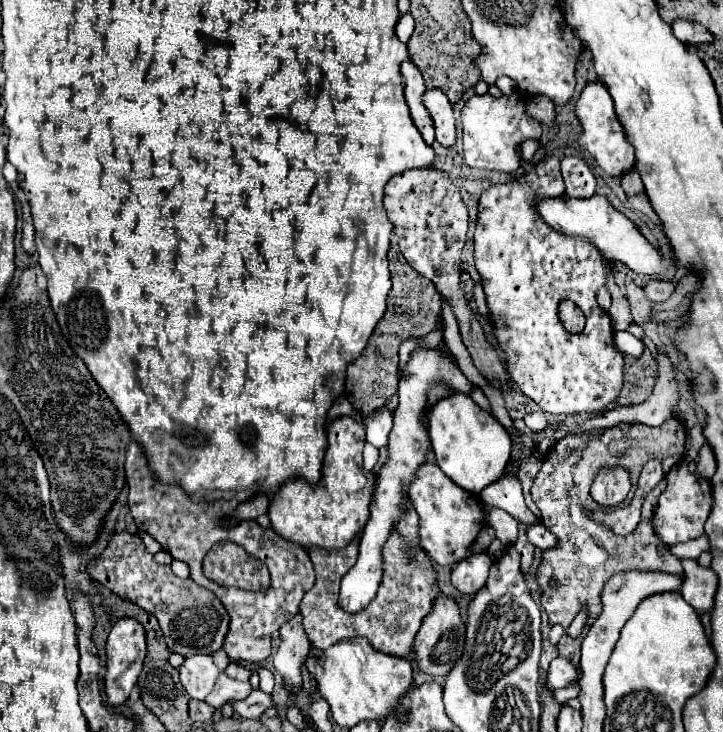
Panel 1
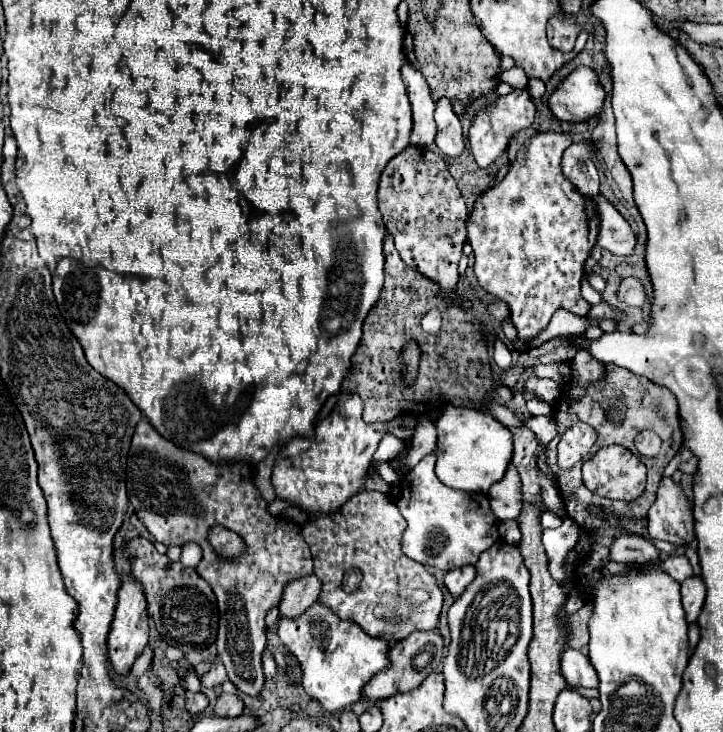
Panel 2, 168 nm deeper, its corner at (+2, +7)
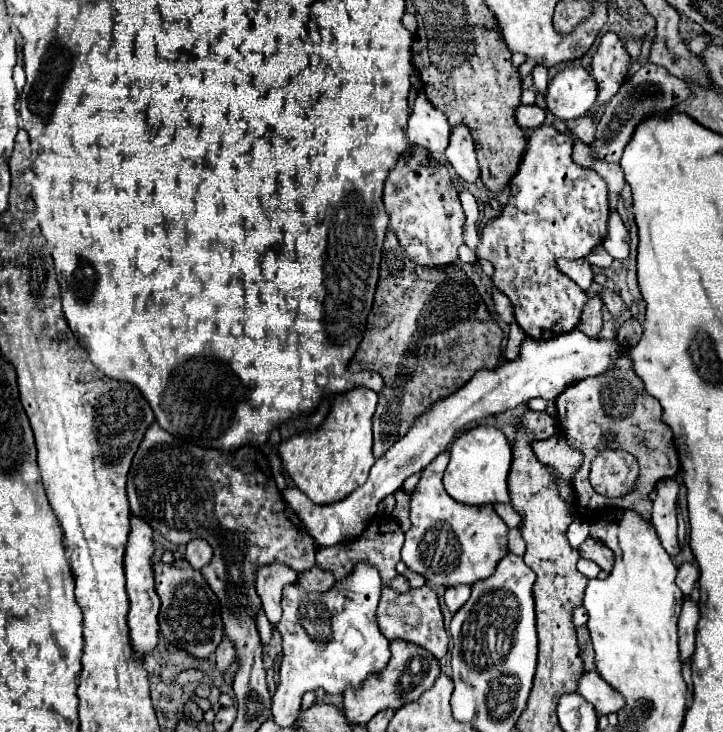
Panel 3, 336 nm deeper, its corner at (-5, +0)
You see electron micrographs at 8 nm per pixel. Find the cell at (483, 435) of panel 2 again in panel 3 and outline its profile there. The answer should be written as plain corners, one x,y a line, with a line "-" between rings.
476,426
454,440
450,448
450,464
444,472
446,492
462,504
494,504
510,502
508,474
512,466
512,444
494,426

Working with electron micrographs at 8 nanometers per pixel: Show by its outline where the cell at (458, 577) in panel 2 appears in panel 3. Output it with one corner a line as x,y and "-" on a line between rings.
460,584
460,586
452,586
446,590
444,594
444,602
448,606
448,610
454,614
456,610
462,608
462,604
470,598
470,586
468,584

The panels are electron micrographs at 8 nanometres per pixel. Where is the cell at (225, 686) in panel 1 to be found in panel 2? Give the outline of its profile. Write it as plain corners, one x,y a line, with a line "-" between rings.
219,657
213,659
213,665
211,665
211,671
201,679
201,683
205,687
217,687
221,685
223,681
227,681
227,673
225,673
225,667
223,663
219,663

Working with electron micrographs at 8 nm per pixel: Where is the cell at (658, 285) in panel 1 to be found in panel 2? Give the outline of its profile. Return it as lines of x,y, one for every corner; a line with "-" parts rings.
629,277
629,279
623,279
621,285
619,285
619,299
627,305
633,305
633,307
641,307
645,303
645,291
643,291
643,285

